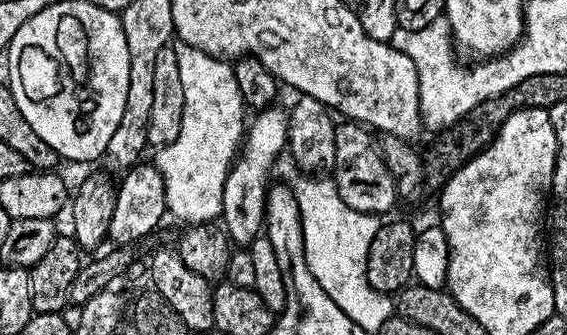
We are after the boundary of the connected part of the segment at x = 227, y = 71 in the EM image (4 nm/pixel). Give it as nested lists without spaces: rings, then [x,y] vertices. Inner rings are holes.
[[[182,42],[174,45],[181,87],[185,90],[185,110],[177,138],[164,148],[154,149],[153,163],[165,182],[167,212],[184,225],[206,224],[220,219],[223,211],[223,187],[227,171],[241,147],[245,135],[243,95],[237,86],[234,67],[226,59],[210,56]]]

